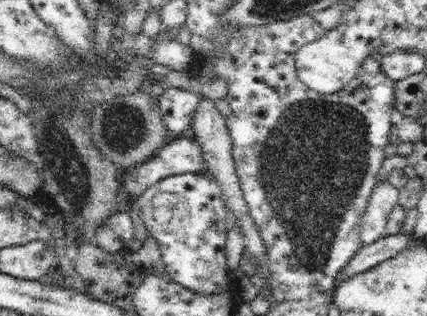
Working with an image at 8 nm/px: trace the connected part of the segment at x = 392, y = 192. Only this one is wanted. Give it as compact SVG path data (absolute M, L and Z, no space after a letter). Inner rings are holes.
M388 180L378 182L361 217L361 242L371 244L386 236L387 219L397 202L399 202L399 189Z

